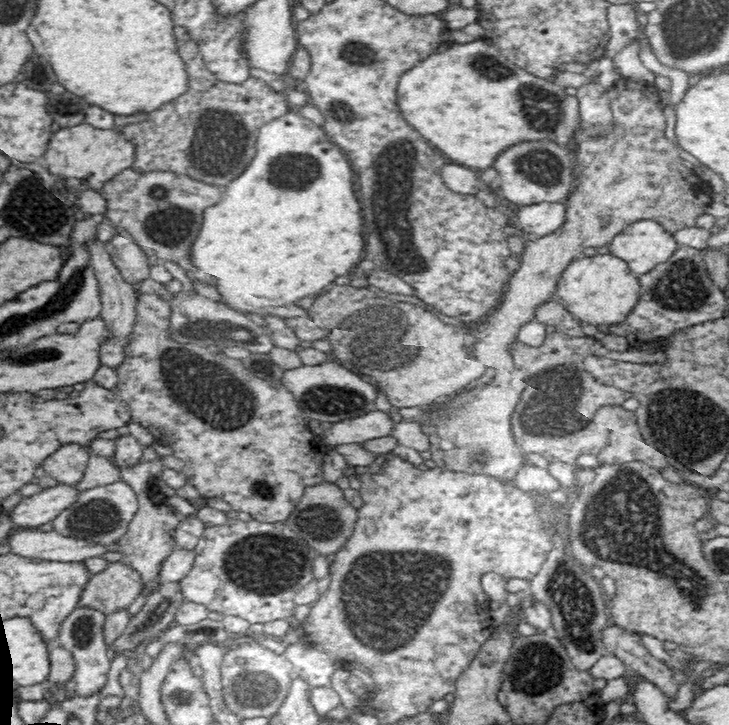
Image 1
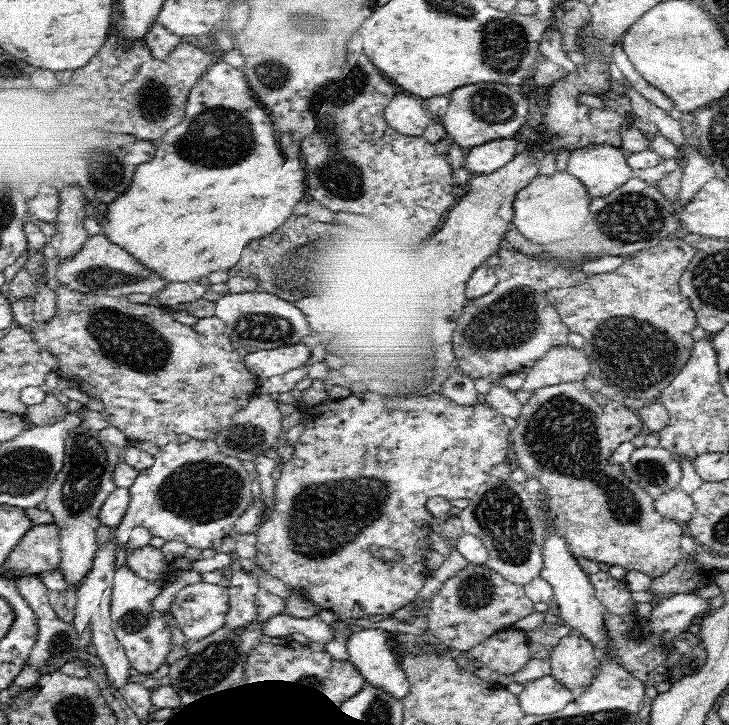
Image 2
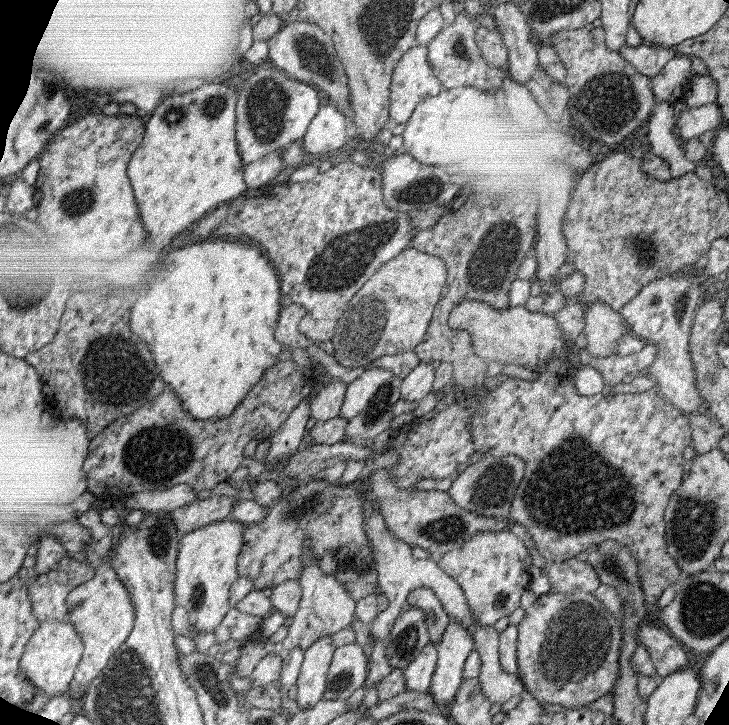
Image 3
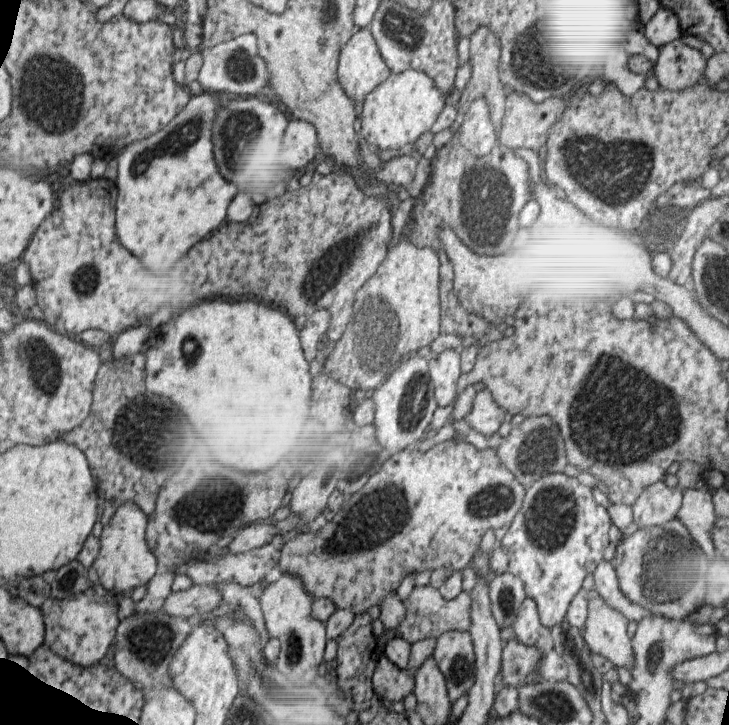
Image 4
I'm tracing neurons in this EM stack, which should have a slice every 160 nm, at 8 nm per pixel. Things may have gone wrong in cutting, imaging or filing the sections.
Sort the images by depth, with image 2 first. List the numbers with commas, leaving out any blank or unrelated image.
2, 1, 4, 3

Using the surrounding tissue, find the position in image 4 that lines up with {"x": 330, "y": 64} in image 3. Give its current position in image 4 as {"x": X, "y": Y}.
{"x": 276, "y": 81}

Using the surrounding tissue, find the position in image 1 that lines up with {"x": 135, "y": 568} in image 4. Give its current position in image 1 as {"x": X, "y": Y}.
{"x": 85, "y": 168}

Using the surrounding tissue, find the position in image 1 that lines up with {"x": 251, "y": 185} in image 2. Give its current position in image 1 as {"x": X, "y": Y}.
{"x": 316, "y": 228}

